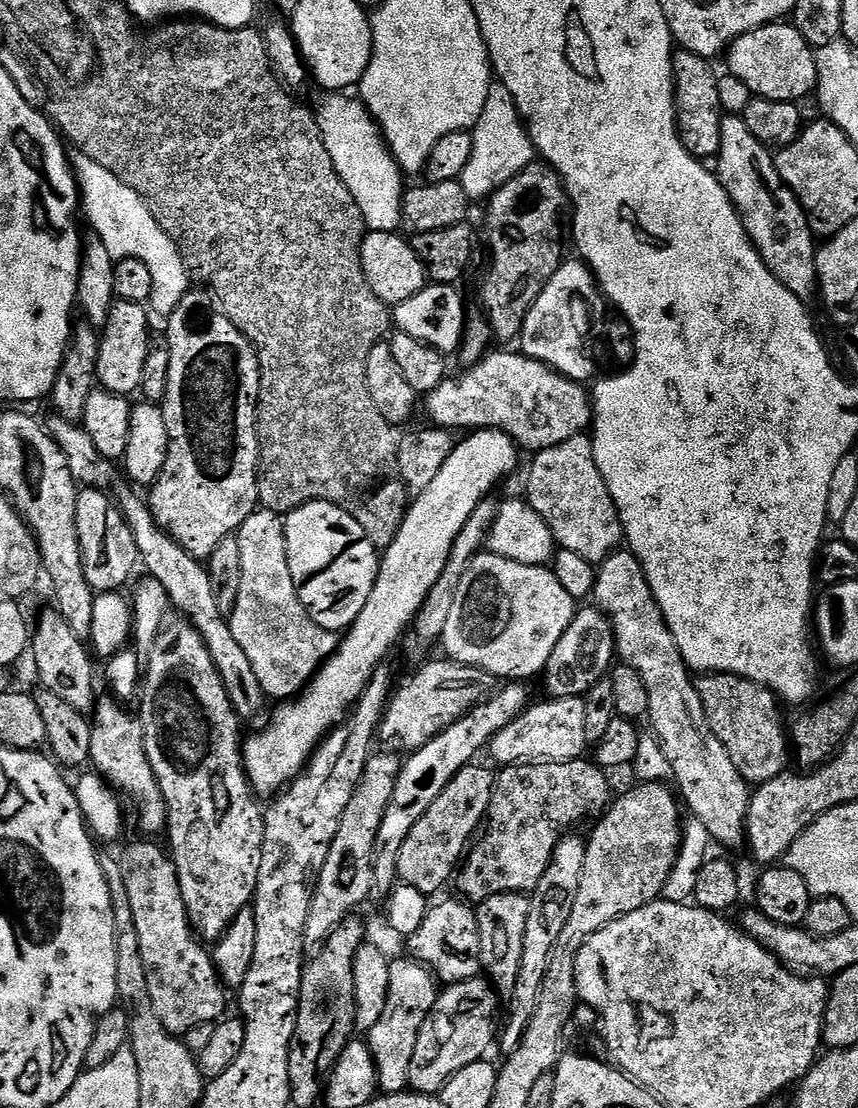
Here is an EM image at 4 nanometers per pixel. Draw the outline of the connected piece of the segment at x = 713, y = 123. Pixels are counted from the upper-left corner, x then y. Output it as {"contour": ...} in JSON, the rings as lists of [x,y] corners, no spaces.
{"contour":[[[683,50],[677,51],[672,57],[672,83],[676,85],[676,131],[680,134],[680,141],[684,149],[687,150],[691,156],[697,158],[715,157],[720,150],[720,121],[722,119],[722,113],[720,110],[720,103],[718,102],[718,86],[716,85],[718,76],[717,73],[712,73],[712,68],[708,64],[711,63],[709,63],[705,57]]]}

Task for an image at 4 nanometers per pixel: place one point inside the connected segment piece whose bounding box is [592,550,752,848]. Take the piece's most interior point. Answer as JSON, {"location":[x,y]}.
{"location":[718,796]}

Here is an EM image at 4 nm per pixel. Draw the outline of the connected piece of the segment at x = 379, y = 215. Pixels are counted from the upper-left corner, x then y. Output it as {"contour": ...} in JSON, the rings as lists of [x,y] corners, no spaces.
{"contour":[[[332,94],[318,108],[320,139],[324,141],[334,162],[334,170],[341,182],[356,199],[358,210],[364,219],[365,229],[374,232],[396,232],[401,225],[401,197],[406,191],[405,177],[396,159],[388,151],[388,145],[379,124],[372,119],[368,109],[359,99],[351,100],[348,94]]]}

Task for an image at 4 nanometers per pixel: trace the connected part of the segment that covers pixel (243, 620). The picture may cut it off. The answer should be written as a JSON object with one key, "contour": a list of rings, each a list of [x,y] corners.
{"contour":[[[267,510],[252,512],[250,518],[246,518],[246,522],[240,525],[238,539],[241,546],[242,582],[236,605],[230,615],[232,633],[234,638],[238,638],[238,646],[246,650],[246,658],[250,658],[250,666],[254,666],[254,674],[265,697],[272,699],[273,696],[273,701],[283,702],[308,687],[309,680],[316,675],[316,669],[336,653],[341,637],[318,626],[318,622],[310,618],[298,598],[294,578],[290,578],[290,562],[286,558],[286,534],[284,516],[281,513]]]}

